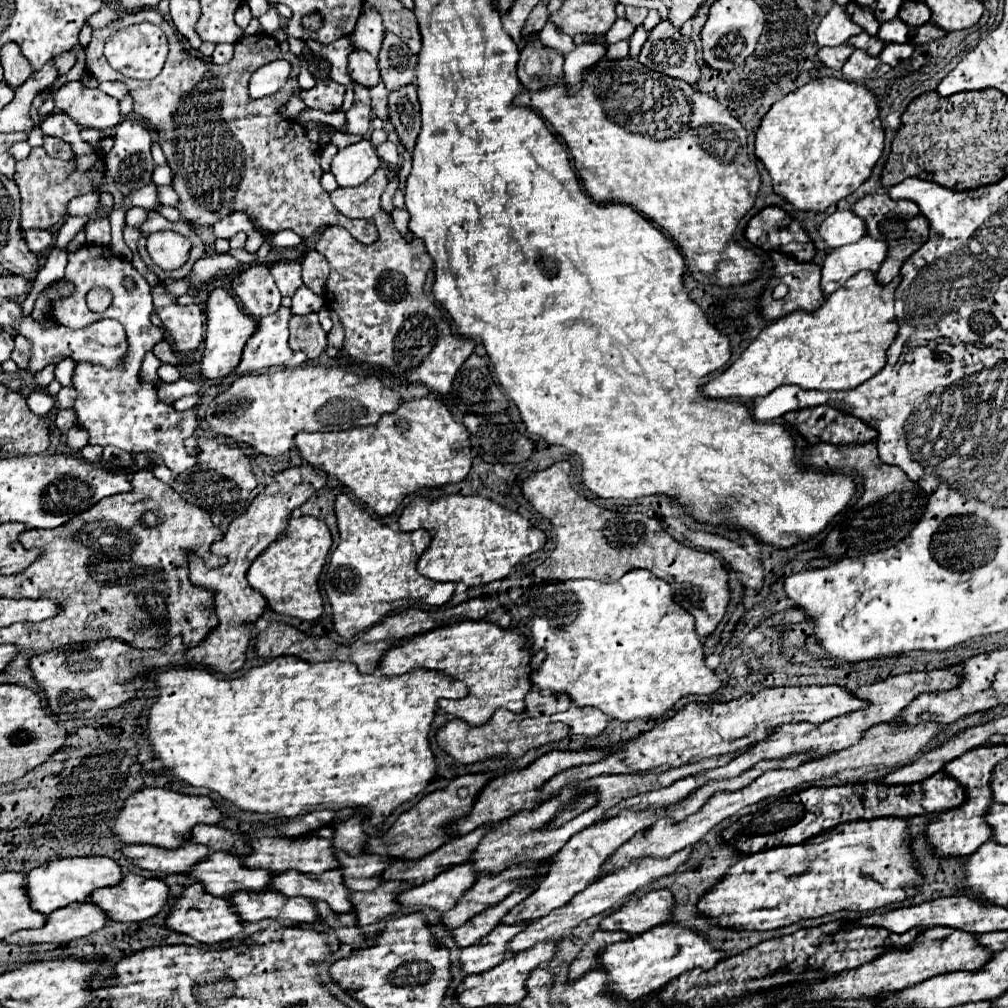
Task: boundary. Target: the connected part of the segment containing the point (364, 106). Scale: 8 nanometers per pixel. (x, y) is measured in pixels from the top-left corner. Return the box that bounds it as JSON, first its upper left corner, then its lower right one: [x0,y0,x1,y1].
[345,83,371,135]

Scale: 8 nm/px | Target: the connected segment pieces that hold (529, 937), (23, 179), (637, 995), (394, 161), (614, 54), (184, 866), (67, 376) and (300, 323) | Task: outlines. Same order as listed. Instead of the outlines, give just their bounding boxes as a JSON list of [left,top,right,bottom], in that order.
[[509,847,693,953],[15,147,105,229],[599,923,723,1001],[377,141,399,167],[607,41,629,59],[123,843,211,873],[55,359,75,387],[289,313,327,359]]

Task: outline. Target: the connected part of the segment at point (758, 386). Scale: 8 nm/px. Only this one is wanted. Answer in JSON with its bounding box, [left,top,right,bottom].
[703,271,901,399]

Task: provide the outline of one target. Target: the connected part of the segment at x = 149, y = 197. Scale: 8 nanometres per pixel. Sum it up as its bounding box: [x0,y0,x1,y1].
[125,183,161,211]

